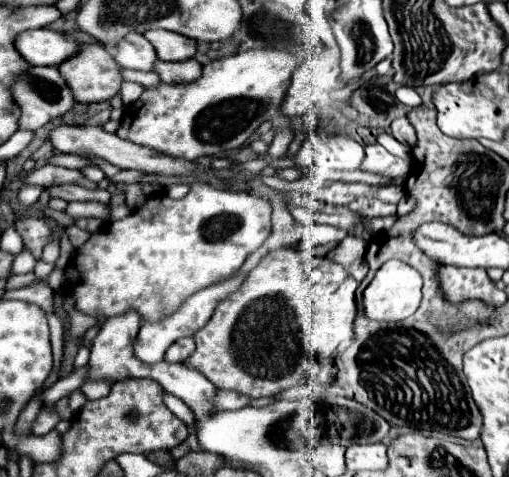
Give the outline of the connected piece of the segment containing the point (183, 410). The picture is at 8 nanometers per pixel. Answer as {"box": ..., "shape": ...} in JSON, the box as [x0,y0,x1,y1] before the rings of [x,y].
{"box":[163,392,193,426],"shape":[[[163,392],[163,398],[165,398],[165,406],[177,416],[177,418],[181,418],[187,426],[193,426],[193,412],[189,410],[189,406],[181,400],[181,398],[177,398],[177,396],[173,396],[173,394],[169,394],[169,392]]]}

